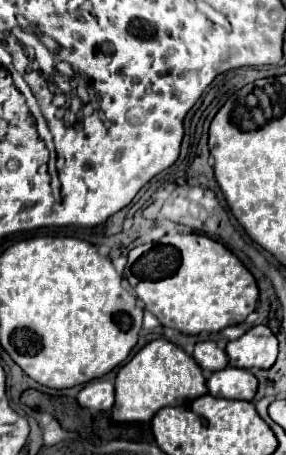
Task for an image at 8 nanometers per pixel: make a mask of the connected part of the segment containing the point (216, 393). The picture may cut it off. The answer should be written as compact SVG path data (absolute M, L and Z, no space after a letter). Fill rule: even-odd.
M225 367L221 371L211 373L207 379L209 395L223 399L243 399L253 401L257 393L257 377L247 369Z

